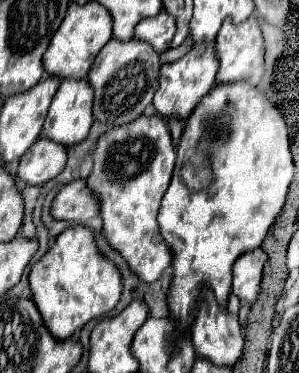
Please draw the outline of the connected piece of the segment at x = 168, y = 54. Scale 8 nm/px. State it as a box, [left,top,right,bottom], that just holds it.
[161,37,193,63]

